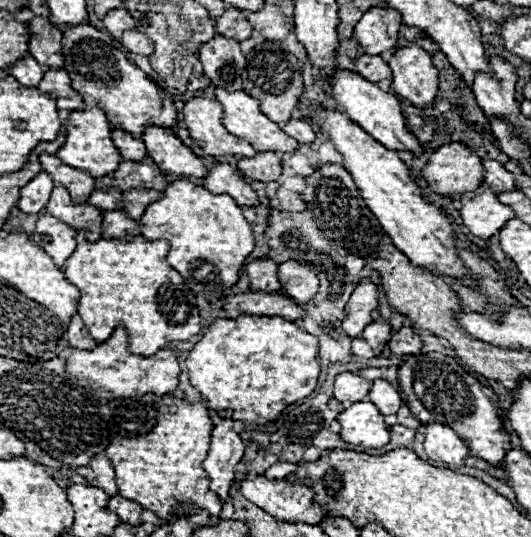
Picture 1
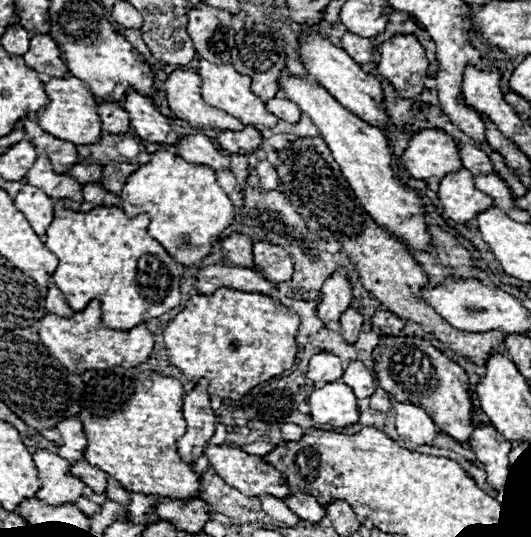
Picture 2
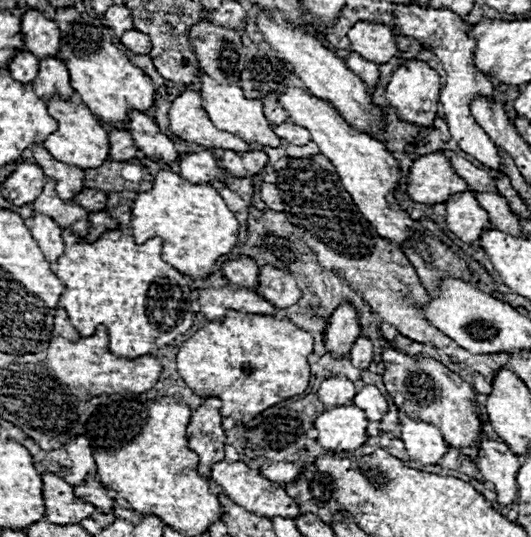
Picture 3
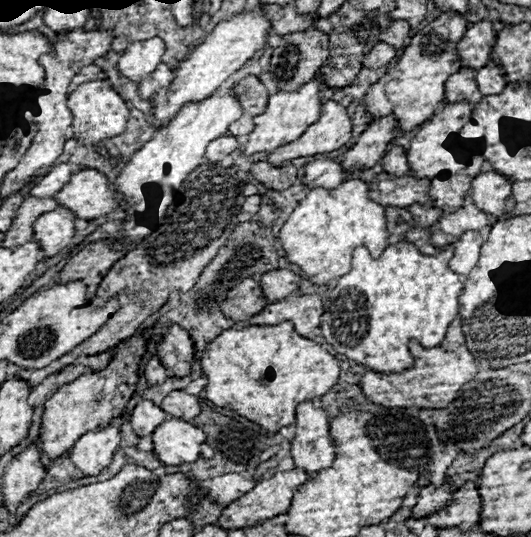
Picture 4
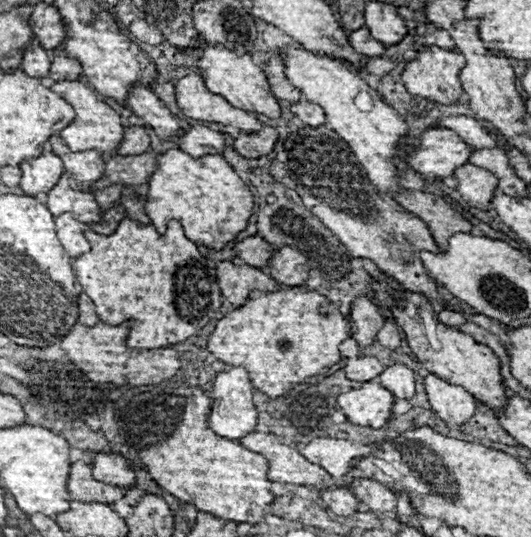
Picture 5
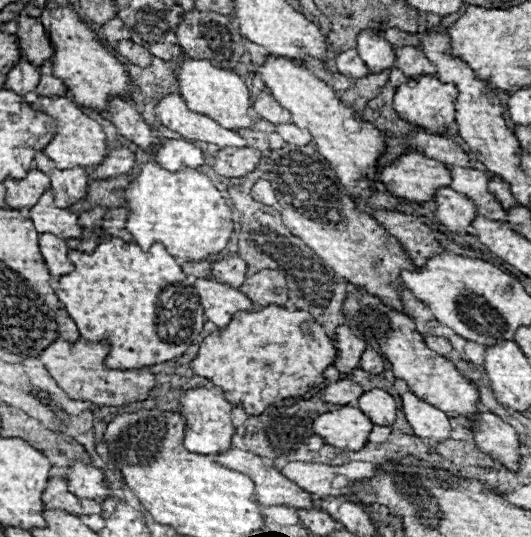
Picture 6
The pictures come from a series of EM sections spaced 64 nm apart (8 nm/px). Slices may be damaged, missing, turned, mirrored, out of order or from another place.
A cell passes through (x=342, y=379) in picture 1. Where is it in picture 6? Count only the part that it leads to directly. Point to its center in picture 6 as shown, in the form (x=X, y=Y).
(x=341, y=393)

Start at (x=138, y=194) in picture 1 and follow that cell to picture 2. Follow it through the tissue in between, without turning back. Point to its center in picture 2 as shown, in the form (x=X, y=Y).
(x=114, y=176)

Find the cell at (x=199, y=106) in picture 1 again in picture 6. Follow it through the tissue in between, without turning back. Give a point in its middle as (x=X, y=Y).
(x=172, y=111)

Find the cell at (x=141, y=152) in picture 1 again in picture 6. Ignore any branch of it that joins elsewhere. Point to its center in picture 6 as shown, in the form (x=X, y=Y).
(x=121, y=161)

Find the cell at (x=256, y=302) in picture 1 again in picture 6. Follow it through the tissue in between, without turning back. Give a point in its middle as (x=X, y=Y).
(x=221, y=302)

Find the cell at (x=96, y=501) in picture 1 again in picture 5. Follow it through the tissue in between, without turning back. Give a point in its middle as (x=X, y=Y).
(x=83, y=487)

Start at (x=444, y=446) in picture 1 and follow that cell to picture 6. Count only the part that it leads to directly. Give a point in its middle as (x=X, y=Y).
(x=431, y=424)

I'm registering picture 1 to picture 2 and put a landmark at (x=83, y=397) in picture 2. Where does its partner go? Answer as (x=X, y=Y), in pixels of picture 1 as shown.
(x=109, y=427)

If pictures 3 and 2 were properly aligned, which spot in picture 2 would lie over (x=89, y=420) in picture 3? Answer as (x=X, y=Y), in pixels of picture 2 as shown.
(x=77, y=396)

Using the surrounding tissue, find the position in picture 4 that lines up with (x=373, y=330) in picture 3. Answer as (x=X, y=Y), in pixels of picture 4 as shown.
(x=142, y=343)

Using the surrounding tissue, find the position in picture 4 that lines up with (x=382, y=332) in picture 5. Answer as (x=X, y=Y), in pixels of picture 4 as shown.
(x=162, y=370)

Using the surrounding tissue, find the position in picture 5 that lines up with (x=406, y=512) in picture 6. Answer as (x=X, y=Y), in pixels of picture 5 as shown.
(x=426, y=489)

